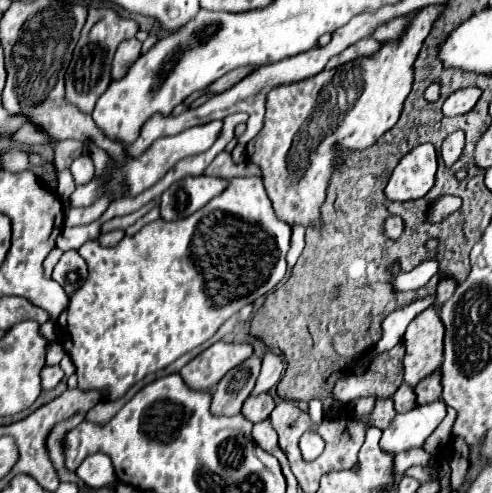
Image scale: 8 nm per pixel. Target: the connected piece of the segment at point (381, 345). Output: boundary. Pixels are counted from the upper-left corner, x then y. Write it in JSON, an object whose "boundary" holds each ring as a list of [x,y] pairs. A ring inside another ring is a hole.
{"boundary":[[[428,296],[428,298],[420,298],[404,308],[398,308],[394,312],[390,312],[384,322],[382,322],[382,338],[376,344],[376,352],[384,352],[394,348],[396,344],[402,342],[406,326],[424,310],[428,310],[430,306],[436,304],[436,296]]]}

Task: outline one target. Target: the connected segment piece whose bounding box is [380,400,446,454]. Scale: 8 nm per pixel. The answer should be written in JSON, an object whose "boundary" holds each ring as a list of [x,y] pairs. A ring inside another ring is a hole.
{"boundary":[[[442,400],[430,404],[418,404],[408,412],[396,414],[392,424],[384,430],[380,446],[386,452],[402,452],[408,448],[420,448],[424,440],[436,430],[446,416],[446,404]]]}

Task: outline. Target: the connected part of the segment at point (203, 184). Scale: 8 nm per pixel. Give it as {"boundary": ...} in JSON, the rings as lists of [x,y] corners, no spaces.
{"boundary":[[[186,176],[174,182],[162,196],[160,196],[160,216],[162,220],[180,220],[202,206],[206,206],[214,196],[224,192],[226,180],[212,178],[212,176]]]}

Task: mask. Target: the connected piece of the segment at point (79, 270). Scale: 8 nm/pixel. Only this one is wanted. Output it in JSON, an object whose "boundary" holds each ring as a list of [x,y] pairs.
{"boundary":[[[70,250],[66,254],[62,254],[62,258],[58,260],[58,264],[54,266],[52,278],[64,286],[64,292],[68,298],[72,298],[72,294],[84,284],[84,280],[88,278],[88,266],[84,262],[84,258],[80,258],[80,254],[76,250]]]}

